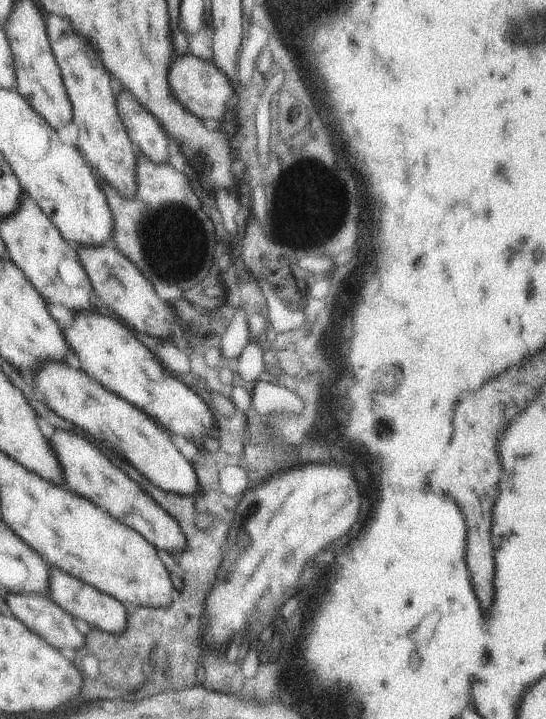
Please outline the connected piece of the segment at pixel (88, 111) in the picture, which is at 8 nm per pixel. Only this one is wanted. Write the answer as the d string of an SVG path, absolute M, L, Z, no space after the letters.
M63 33L60 39L50 43L50 48L72 104L72 122L78 126L79 150L84 152L84 158L99 178L114 186L122 196L132 198L138 190L136 154L132 139L126 134L126 126L118 116L116 93L110 84L112 74L104 68L90 42L86 42L86 38L78 38L78 34Z

